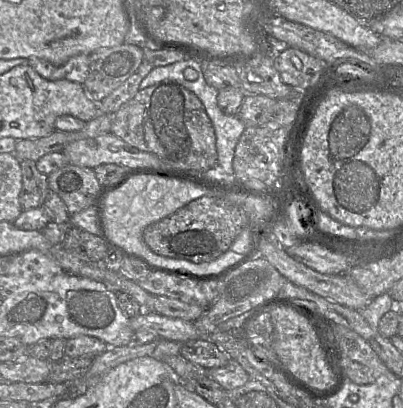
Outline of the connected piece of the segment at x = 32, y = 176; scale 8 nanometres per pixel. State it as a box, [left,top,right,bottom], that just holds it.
[19,160,49,209]

